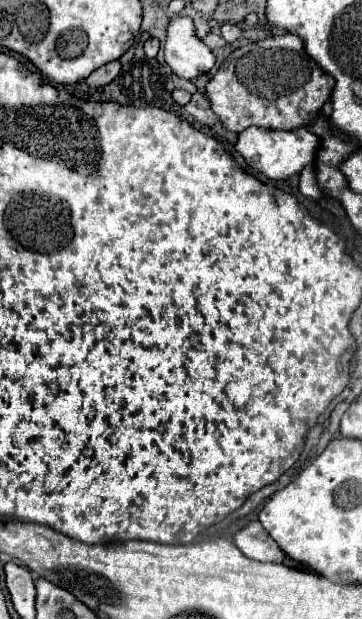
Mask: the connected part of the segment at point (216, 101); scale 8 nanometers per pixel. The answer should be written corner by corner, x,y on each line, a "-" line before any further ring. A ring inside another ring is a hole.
282,33
238,47
222,61
218,73
206,85
212,111
228,131
240,133
250,125
270,129
296,129
310,125
330,99
334,79
304,51
302,39

